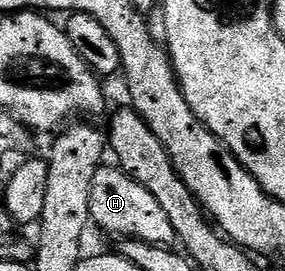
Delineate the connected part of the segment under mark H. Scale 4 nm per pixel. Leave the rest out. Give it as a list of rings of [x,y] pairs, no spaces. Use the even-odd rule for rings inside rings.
[[[101,165],[100,171],[94,176],[94,184],[90,186],[90,216],[92,222],[95,225],[100,225],[108,234],[120,234],[121,239],[137,238],[155,246],[168,246],[175,243],[177,237],[174,232],[174,224],[170,224],[166,212],[162,212],[162,204],[158,204],[158,200],[154,200],[154,196],[150,196],[150,192],[146,192],[146,188],[142,188],[142,184],[135,182],[125,170],[120,169],[119,165],[108,165]]]

